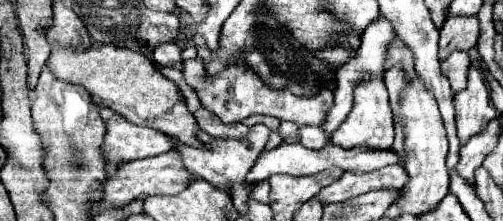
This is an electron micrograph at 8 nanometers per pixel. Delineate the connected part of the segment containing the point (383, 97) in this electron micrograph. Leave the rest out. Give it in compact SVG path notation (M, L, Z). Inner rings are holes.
M366 78L354 90L354 108L342 126L330 138L338 146L354 148L366 146L372 150L390 150L394 142L394 126L392 126L392 110L388 104L388 92L384 90L382 78Z

